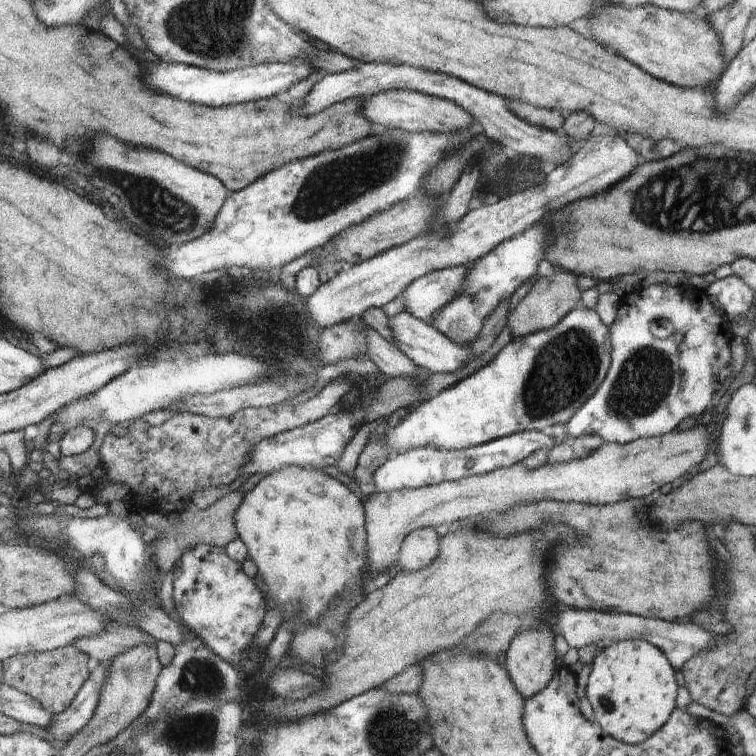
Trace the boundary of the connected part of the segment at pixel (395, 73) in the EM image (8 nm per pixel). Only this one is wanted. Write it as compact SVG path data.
M359 63L350 72L332 73L324 76L304 98L293 104L298 116L310 116L326 110L332 104L345 102L350 98L368 98L376 94L390 90L410 90L426 95L441 97L462 105L464 109L475 117L476 125L482 133L491 140L496 140L501 147L514 152L522 158L530 157L534 160L542 160L551 169L566 162L575 153L572 141L562 132L550 132L525 122L507 108L508 101L502 96L488 93L486 90L470 86L458 78L446 76L440 72L430 72L422 68L410 66L390 66L380 63Z

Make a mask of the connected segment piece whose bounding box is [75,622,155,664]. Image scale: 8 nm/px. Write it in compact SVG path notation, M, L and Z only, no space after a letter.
M118 622L108 624L100 636L86 636L75 642L75 646L90 657L98 659L100 663L108 664L130 650L134 644L154 644L155 640L136 625L122 626Z

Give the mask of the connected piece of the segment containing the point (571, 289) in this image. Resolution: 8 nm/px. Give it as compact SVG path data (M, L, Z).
M556 269L548 278L539 277L532 284L528 294L524 296L518 306L512 310L507 318L508 327L512 330L513 338L524 338L540 332L548 330L555 326L566 314L576 309L578 302L581 300L581 291L578 290L577 276L572 272L564 272L564 270Z

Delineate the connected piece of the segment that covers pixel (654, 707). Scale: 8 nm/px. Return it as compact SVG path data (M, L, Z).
M624 640L606 646L597 653L586 687L590 712L603 733L628 744L650 739L675 710L676 678L668 657L644 640Z

